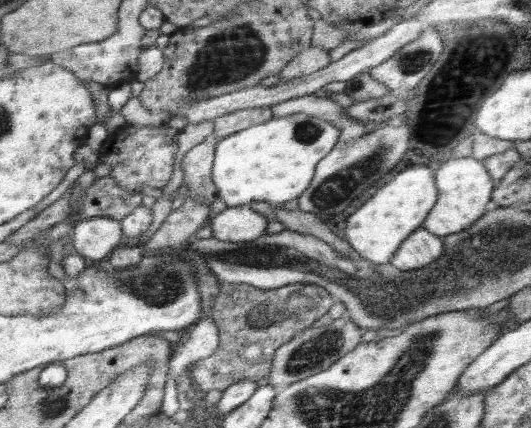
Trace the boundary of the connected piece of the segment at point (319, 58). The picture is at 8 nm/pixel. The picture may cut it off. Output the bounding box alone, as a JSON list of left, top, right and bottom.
[279,47,330,80]

